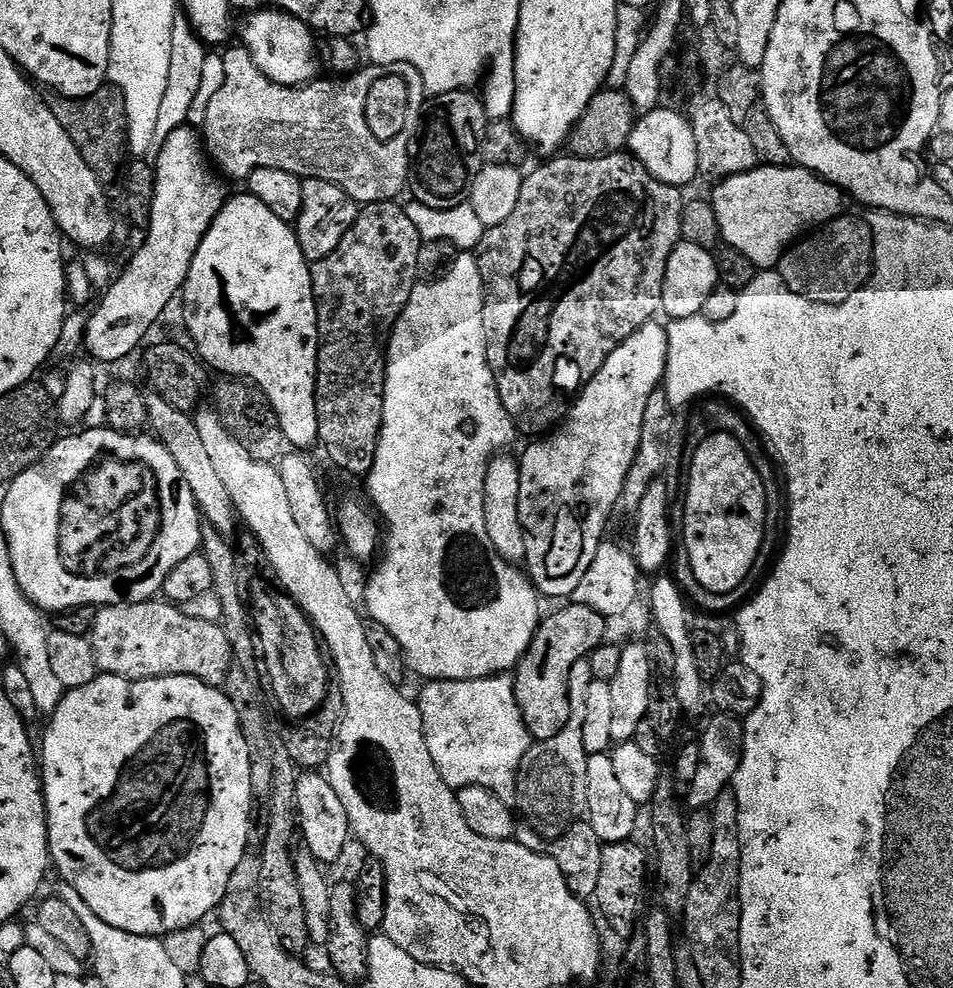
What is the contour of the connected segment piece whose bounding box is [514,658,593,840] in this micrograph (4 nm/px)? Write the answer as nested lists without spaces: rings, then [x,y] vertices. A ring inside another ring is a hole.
[[[590,660],[574,662],[568,679],[570,720],[554,738],[537,740],[528,747],[516,775],[515,807],[526,823],[548,840],[556,840],[588,810],[586,762],[589,755],[586,746],[582,746],[582,725],[586,719],[586,690],[590,690],[592,680]]]

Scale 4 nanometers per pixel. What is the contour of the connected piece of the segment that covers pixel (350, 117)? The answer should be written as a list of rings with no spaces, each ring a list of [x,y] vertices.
[[[243,46],[237,48],[229,47],[223,53],[224,65],[226,66],[226,78],[222,82],[218,94],[214,94],[214,99],[210,101],[210,107],[206,110],[206,122],[202,126],[203,146],[207,155],[210,157],[211,163],[225,177],[233,176],[240,182],[247,181],[250,174],[254,174],[254,170],[265,168],[266,170],[286,170],[286,174],[294,174],[299,176],[301,180],[321,180],[322,182],[330,182],[334,186],[338,186],[338,190],[342,190],[349,198],[355,200],[357,205],[377,204],[378,202],[386,202],[387,200],[395,201],[400,191],[407,189],[410,184],[410,165],[408,163],[408,147],[412,145],[412,137],[416,135],[416,127],[420,121],[420,115],[424,113],[426,107],[426,93],[424,83],[422,82],[422,74],[414,66],[409,64],[378,64],[373,63],[372,68],[361,67],[359,70],[345,75],[340,80],[323,80],[317,78],[310,84],[302,84],[299,88],[291,88],[285,84],[274,82],[270,78],[266,78],[266,74],[262,74],[262,70],[258,70],[258,66],[254,62],[254,58]]]

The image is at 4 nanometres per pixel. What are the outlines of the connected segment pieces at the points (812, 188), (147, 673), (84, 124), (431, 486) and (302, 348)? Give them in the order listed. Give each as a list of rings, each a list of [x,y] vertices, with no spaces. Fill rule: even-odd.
[[[757,166],[721,180],[713,188],[716,189],[710,193],[710,199],[718,218],[721,241],[746,254],[760,270],[775,269],[789,247],[805,233],[836,220],[849,209],[847,193],[799,166]]]
[[[156,598],[147,600],[145,604],[101,607],[96,613],[90,639],[100,672],[127,680],[193,676],[207,684],[220,686],[234,667],[230,642],[220,624],[186,618],[177,605]]]
[[[105,86],[86,98],[71,100],[69,96],[59,94],[51,97],[52,113],[58,122],[62,122],[62,130],[70,134],[70,142],[78,146],[78,154],[94,170],[101,184],[111,186],[119,181],[122,169],[126,164],[128,150],[128,119],[126,118],[126,98],[122,90],[115,86]]]
[[[461,251],[456,257],[450,274],[446,274],[440,280],[417,283],[415,290],[410,294],[410,302],[404,307],[404,313],[396,319],[395,324],[390,329],[390,339],[386,344],[386,371],[388,377],[384,383],[384,417],[380,431],[380,445],[376,451],[374,466],[368,471],[366,483],[368,483],[368,496],[372,499],[373,505],[371,504],[371,507],[375,509],[379,519],[386,525],[382,548],[388,553],[385,554],[380,568],[374,569],[372,577],[368,580],[368,589],[364,592],[365,605],[363,604],[363,607],[366,612],[366,607],[368,607],[369,613],[367,612],[367,615],[375,623],[386,626],[386,630],[390,630],[390,634],[394,634],[398,646],[402,646],[404,651],[405,665],[411,671],[413,668],[418,675],[424,676],[425,681],[481,680],[487,676],[511,673],[526,654],[526,650],[536,633],[536,627],[540,625],[542,619],[540,603],[542,600],[527,575],[517,565],[502,559],[498,550],[494,550],[494,546],[486,534],[486,514],[484,513],[486,470],[492,457],[503,453],[507,449],[504,447],[515,436],[518,436],[518,429],[516,423],[510,418],[510,414],[506,414],[506,406],[502,406],[500,392],[496,389],[496,379],[488,365],[486,338],[484,337],[484,283],[482,282],[482,274],[478,270],[478,262],[471,251]],[[455,540],[460,540],[460,548],[464,552],[470,551],[472,540],[476,540],[476,572],[480,575],[476,584],[472,584],[472,580],[468,576],[456,577],[452,573],[456,564],[448,557],[448,551],[451,550]]]
[[[251,194],[243,195],[233,195],[226,200],[224,208],[214,218],[206,238],[202,238],[202,246],[198,246],[198,254],[194,254],[190,274],[182,289],[184,320],[188,323],[188,332],[192,335],[193,342],[196,343],[197,349],[195,348],[195,351],[198,353],[199,359],[209,369],[217,368],[220,374],[228,378],[247,378],[251,381],[257,389],[262,390],[264,399],[276,411],[276,416],[280,419],[280,425],[284,431],[285,441],[296,450],[309,450],[308,448],[312,447],[315,449],[320,439],[318,414],[316,413],[316,359],[318,358],[320,335],[318,334],[318,314],[316,313],[316,299],[312,289],[310,262],[302,254],[302,246],[298,242],[293,225],[287,220],[278,218],[265,204],[258,202],[258,198],[254,198]]]

